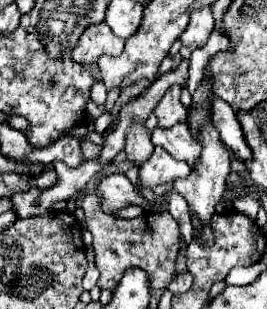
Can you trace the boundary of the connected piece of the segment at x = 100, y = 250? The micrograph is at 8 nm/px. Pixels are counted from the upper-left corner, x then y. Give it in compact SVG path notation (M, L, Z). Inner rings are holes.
M85 196L81 208L85 212L85 226L93 236L95 266L101 272L97 286L101 290L113 290L127 268L143 268L149 276L151 290L165 290L169 286L175 278L175 256L179 250L179 226L169 212L145 212L139 218L121 220L105 214L97 196Z

